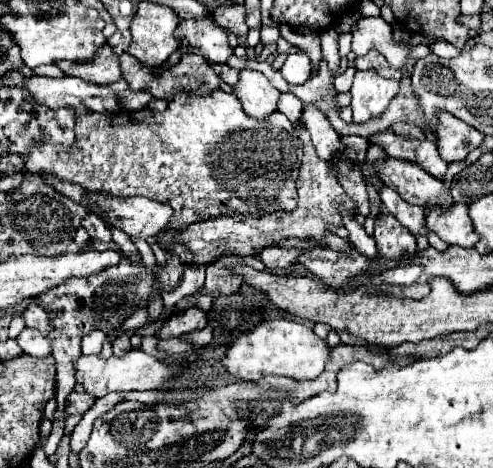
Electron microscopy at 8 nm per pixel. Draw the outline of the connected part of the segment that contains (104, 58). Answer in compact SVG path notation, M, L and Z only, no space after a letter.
M108 45L98 51L98 57L94 57L94 61L86 61L86 65L74 65L74 61L56 61L56 65L64 71L64 75L82 77L84 81L98 85L108 85L122 79L118 57Z

